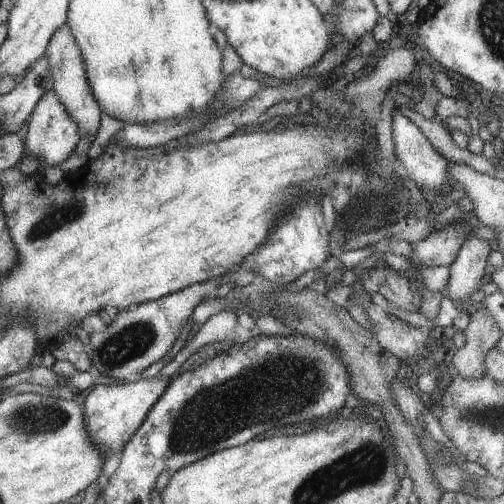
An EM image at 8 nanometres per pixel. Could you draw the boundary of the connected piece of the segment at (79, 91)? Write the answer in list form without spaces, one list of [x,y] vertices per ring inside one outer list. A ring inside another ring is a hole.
[[[66,24],[52,34],[46,48],[45,57],[48,58],[48,64],[50,64],[53,90],[60,102],[66,107],[66,110],[68,110],[68,114],[76,120],[76,126],[78,126],[81,136],[96,136],[98,128],[100,128],[102,109],[98,106],[98,102],[96,102],[96,98],[94,98],[88,84],[81,50]]]

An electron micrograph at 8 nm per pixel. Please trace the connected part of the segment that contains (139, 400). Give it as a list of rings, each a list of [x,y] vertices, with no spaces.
[[[156,375],[152,378],[140,378],[140,380],[133,378],[112,384],[98,384],[79,397],[84,407],[88,438],[96,444],[104,460],[122,452],[128,440],[139,429],[148,411],[158,402],[158,398],[164,394],[164,390],[173,378],[174,375],[168,378]]]

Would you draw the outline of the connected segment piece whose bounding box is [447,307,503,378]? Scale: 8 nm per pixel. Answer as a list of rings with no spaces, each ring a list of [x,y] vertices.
[[[479,307],[478,311],[470,314],[468,328],[463,333],[466,334],[466,343],[453,352],[448,364],[458,370],[461,378],[482,378],[487,374],[484,366],[486,354],[497,346],[503,332],[492,314]]]

